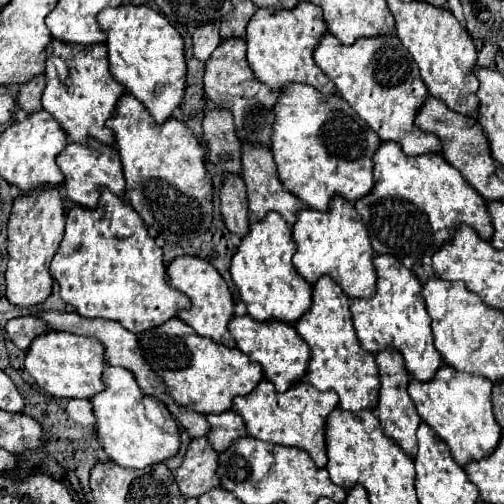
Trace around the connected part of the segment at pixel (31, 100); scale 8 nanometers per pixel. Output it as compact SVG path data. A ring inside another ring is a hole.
M36 75L36 77L30 79L28 83L20 85L18 105L20 105L26 113L34 113L34 111L38 111L38 109L42 107L42 105L40 105L42 87L44 87L44 75Z

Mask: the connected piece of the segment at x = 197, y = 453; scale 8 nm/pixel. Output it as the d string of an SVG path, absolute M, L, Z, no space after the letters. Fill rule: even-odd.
M196 437L188 443L182 465L176 469L176 483L184 497L200 497L208 489L218 487L216 455L204 437Z

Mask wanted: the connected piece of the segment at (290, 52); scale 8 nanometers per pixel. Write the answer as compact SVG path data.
M300 1L294 9L276 9L276 11L270 11L268 7L260 7L260 9L256 9L256 13L252 15L252 19L246 27L246 45L248 45L246 59L248 59L248 65L262 83L270 85L270 89L282 89L288 83L306 83L306 85L320 89L326 95L334 95L336 93L334 83L324 75L324 71L318 65L312 63L314 61L312 59L314 43L318 43L318 37L324 33L326 33L326 23L322 19L322 9L314 3Z

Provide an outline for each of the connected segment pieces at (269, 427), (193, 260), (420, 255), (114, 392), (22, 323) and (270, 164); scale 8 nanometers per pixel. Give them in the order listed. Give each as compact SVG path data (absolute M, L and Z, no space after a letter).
M262 379L252 393L236 397L232 401L232 407L244 419L250 437L304 449L318 467L326 465L324 423L328 413L338 407L338 395L334 395L334 391L318 391L308 381L298 381L288 391L278 393L268 379Z
M182 255L168 263L166 275L168 275L168 285L182 291L184 295L188 295L188 299L192 303L190 309L178 311L178 317L182 321L186 321L200 337L208 337L226 347L234 347L234 339L228 331L228 319L232 317L234 301L232 301L232 293L230 293L226 281L220 277L220 273L206 259Z
M382 141L372 161L374 161L374 187L368 195L354 201L354 207L360 213L370 237L376 237L372 239L372 247L374 245L378 247L378 243L384 245L386 251L382 253L392 253L404 265L416 269L416 273L424 279L426 273L430 273L428 265L432 253L450 237L450 233L458 227L458 223L470 225L482 239L490 241L494 229L490 227L490 215L486 215L486 201L462 179L462 175L448 161L444 161L440 153L424 153L424 155L410 157L402 151L400 143Z
M112 365L104 367L102 381L106 389L92 395L88 401L92 403L96 419L94 423L96 439L100 441L106 455L120 467L138 467L138 469L172 457L180 447L180 433L168 409L157 398L144 395L134 375L124 367L112 367Z
M34 315L16 317L6 323L6 335L18 349L28 349L32 339L46 333L46 331L50 331L50 327L46 327L46 323L42 323Z
M248 141L242 143L242 179L244 179L246 191L248 191L248 207L256 215L256 219L264 219L268 211L278 211L288 223L294 223L294 215L302 207L302 203L294 195L284 191L282 183L276 177L272 153L266 147L262 147L260 143L256 143L256 145L252 145Z

